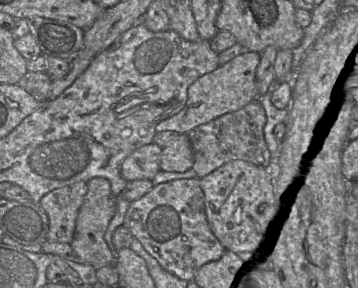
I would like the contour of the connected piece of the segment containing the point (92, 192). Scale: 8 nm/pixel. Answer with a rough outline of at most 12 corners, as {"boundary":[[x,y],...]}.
{"boundary":[[103,177],[88,181],[70,243],[78,262],[114,266],[104,234],[116,198]]}

